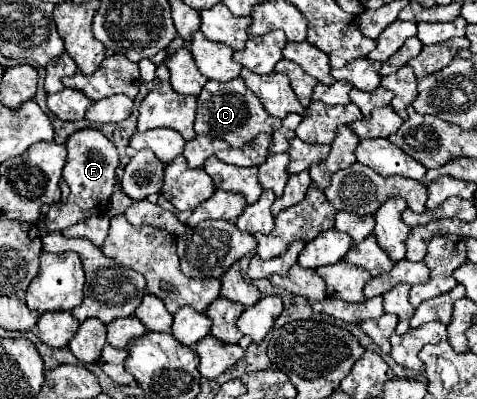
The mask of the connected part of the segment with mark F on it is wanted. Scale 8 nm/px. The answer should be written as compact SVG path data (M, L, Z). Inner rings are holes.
M81 129L67 139L67 163L63 167L63 177L71 189L65 203L51 205L49 213L41 219L47 221L47 231L63 231L77 221L93 215L105 215L109 209L109 199L115 185L115 169L119 167L119 153L115 145L97 129Z

